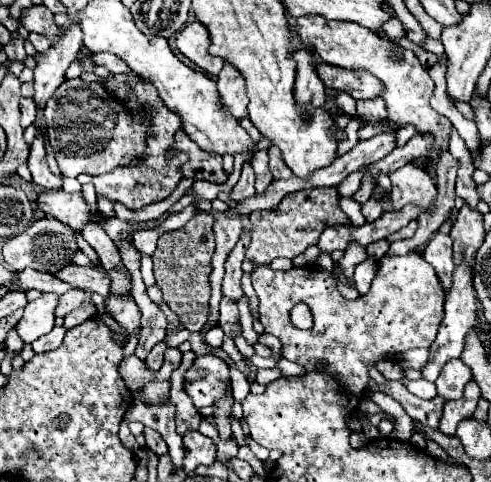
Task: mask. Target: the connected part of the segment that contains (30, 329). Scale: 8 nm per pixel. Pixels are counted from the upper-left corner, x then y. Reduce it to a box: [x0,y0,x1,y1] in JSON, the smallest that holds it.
[17,292,59,342]

